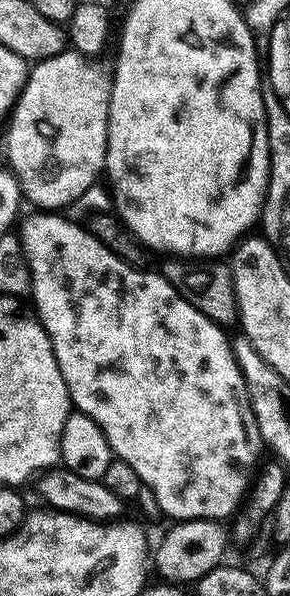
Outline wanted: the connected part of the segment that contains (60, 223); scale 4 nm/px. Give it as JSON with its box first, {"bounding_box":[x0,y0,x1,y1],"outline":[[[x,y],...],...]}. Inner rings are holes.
{"bounding_box":[20,209,264,521],"outline":[[[41,209],[33,213],[35,215],[30,215],[27,219],[25,216],[20,223],[20,238],[32,273],[32,300],[34,299],[32,307],[52,341],[52,353],[56,353],[56,365],[60,365],[64,385],[68,385],[71,404],[80,413],[92,417],[96,425],[100,425],[104,437],[108,437],[113,458],[122,459],[128,465],[132,465],[142,485],[148,486],[155,494],[158,511],[166,514],[170,521],[183,519],[226,521],[226,518],[229,520],[243,506],[252,486],[252,476],[260,463],[258,454],[264,451],[262,434],[250,404],[244,373],[240,373],[240,365],[234,356],[231,336],[218,324],[204,317],[204,313],[200,313],[196,305],[188,305],[188,301],[184,301],[178,290],[157,270],[150,271],[151,269],[134,267],[126,263],[112,249],[102,244],[81,222],[62,213],[51,213]]]}

